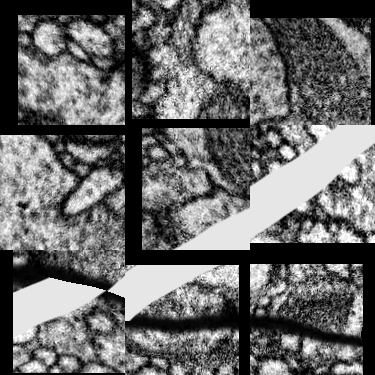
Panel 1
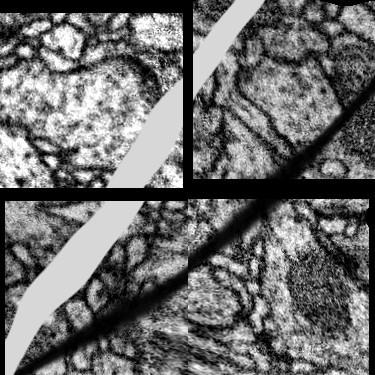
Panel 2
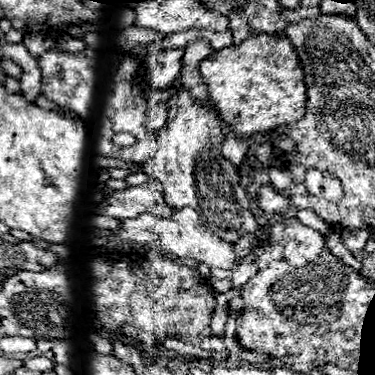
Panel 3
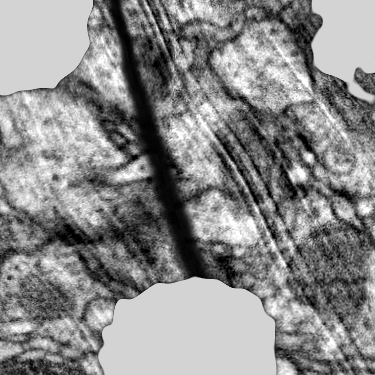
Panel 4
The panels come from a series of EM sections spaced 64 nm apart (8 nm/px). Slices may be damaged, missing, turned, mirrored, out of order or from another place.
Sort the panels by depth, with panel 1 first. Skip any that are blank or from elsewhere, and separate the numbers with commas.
1, 4, 3, 2

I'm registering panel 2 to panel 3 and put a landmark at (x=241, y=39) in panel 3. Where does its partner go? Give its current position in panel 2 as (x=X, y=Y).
(x=260, y=55)

